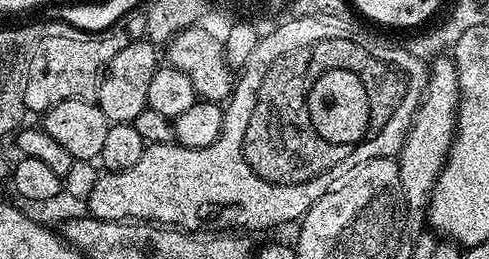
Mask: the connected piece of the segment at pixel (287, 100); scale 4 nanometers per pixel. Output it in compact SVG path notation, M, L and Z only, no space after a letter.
M294 16L283 22L279 28L259 39L256 50L252 50L252 58L240 69L234 90L224 104L224 126L220 130L220 138L212 142L212 146L203 148L180 148L171 142L168 144L147 144L144 154L140 154L140 162L136 166L128 166L128 170L119 172L103 171L99 175L96 186L88 201L89 215L101 220L141 220L153 222L155 225L173 226L183 230L202 230L207 226L217 226L222 230L250 230L246 228L270 228L273 224L286 224L289 220L301 221L309 208L318 199L346 179L355 168L364 162L375 160L381 156L397 157L406 140L406 132L414 122L414 115L422 97L426 94L428 64L414 52L406 48L397 48L394 44L385 44L374 36L365 36L362 32L353 32L350 28L341 28L341 23L321 16Z

